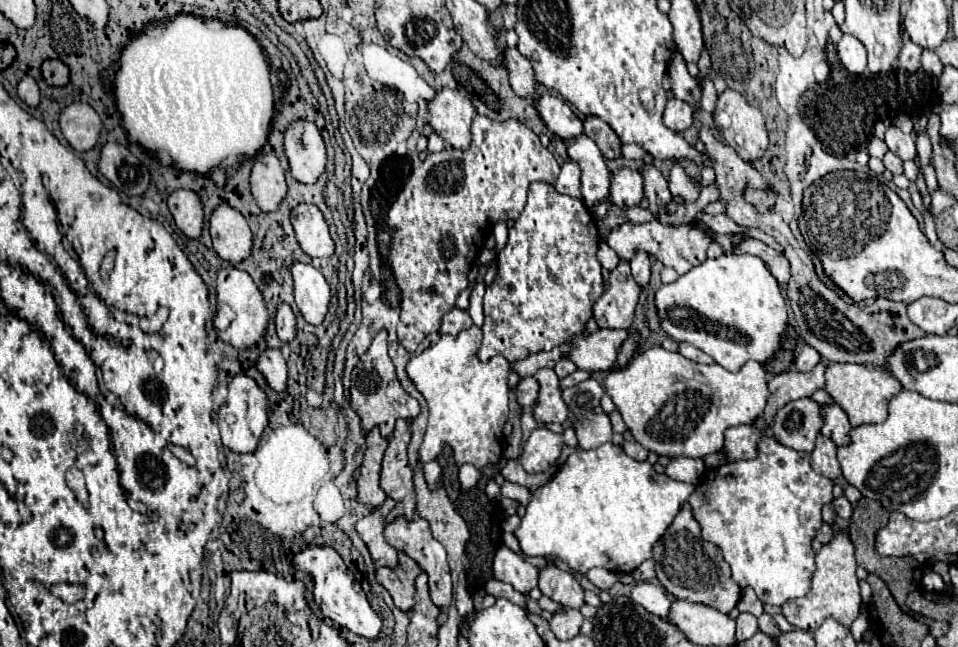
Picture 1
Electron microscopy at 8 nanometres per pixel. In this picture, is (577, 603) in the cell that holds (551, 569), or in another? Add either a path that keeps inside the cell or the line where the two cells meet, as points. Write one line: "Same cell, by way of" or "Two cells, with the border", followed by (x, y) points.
Same cell, by way of (562, 591)

